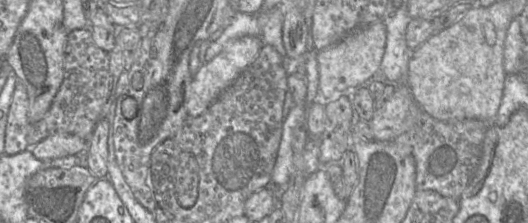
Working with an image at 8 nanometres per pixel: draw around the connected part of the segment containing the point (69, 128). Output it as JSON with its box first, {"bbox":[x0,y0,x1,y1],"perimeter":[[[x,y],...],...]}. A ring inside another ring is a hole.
{"bbox":[28,29,110,148],"perimeter":[[[79,29],[68,33],[62,84],[46,115],[35,123],[28,123],[28,147],[33,148],[56,133],[68,133],[88,139],[100,119],[104,105],[108,102],[110,85],[108,53],[95,44],[90,29]]]}

